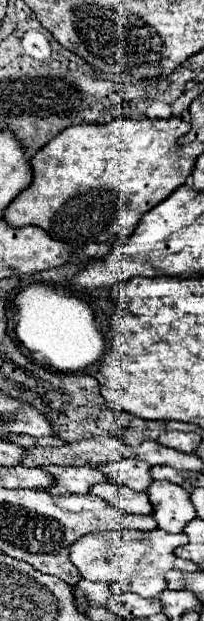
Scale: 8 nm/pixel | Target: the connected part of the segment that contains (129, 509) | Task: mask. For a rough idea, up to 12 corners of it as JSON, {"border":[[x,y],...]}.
{"border":[[115,481],[97,483],[89,493],[125,513],[153,513],[147,493]]}

